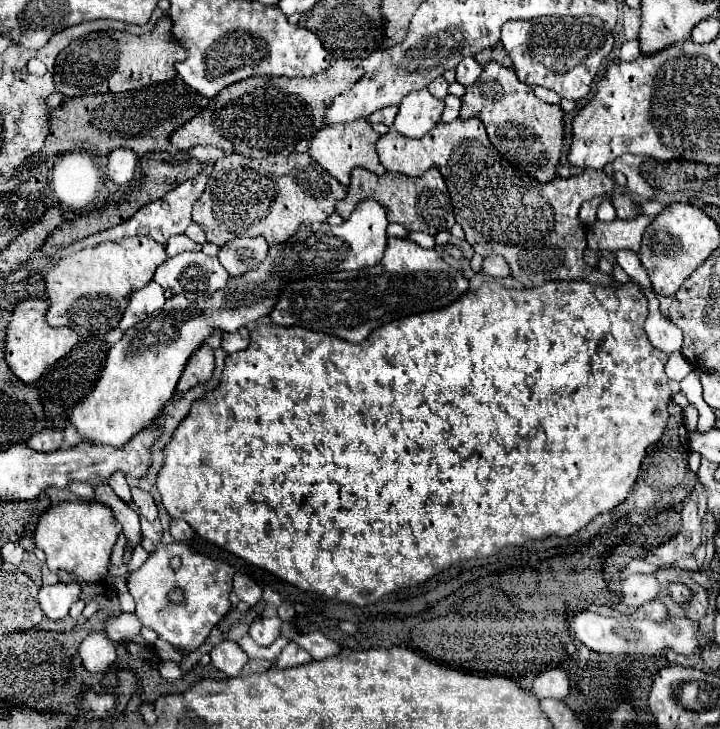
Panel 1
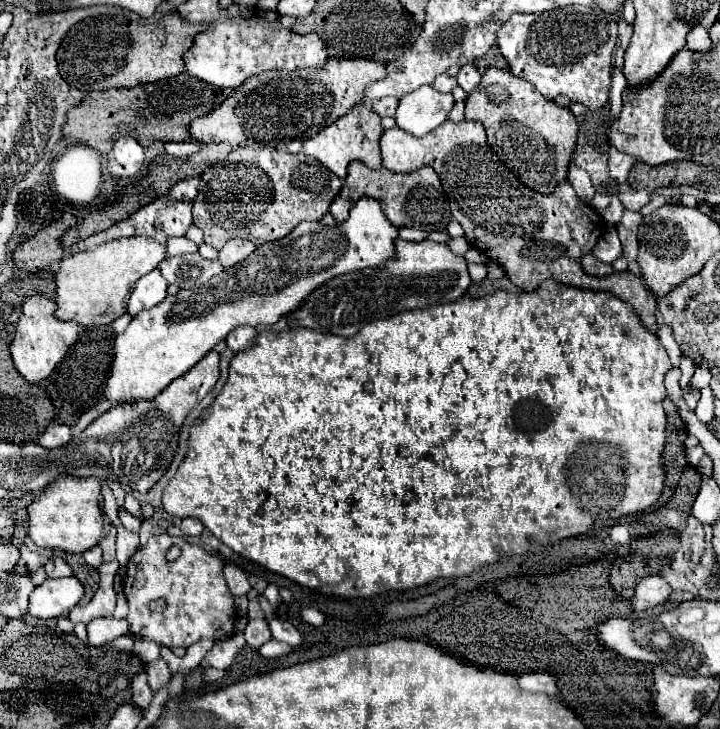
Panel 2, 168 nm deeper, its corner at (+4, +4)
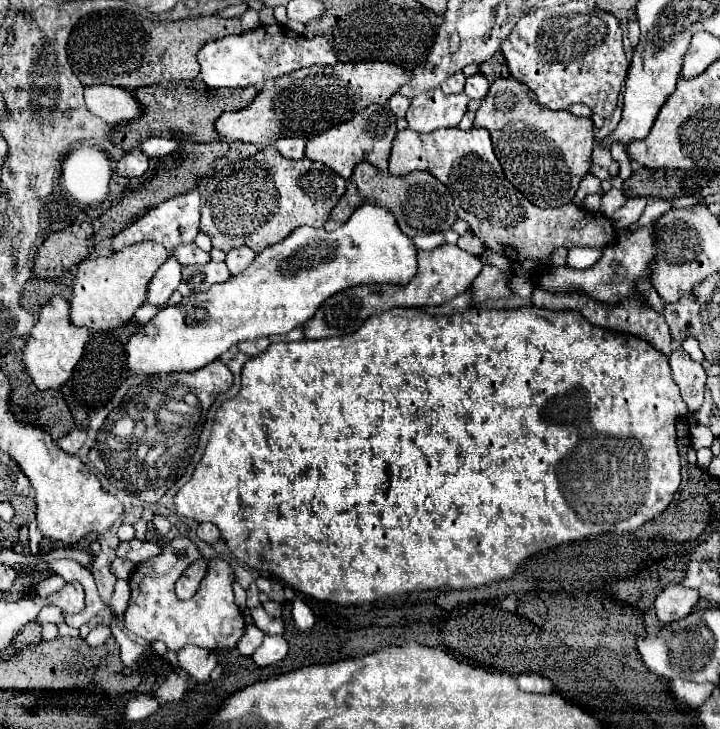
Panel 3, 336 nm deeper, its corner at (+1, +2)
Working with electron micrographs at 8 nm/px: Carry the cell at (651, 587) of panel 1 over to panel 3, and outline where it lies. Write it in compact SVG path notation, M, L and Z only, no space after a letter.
M669 585L665 587L655 599L657 617L663 623L673 623L687 617L699 601L697 589L687 589L683 585Z

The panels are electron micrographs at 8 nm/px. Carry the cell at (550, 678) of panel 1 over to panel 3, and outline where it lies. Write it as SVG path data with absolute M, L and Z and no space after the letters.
M535 673L519 675L517 685L521 691L527 691L527 693L551 693L553 691L551 681L543 675L535 675Z

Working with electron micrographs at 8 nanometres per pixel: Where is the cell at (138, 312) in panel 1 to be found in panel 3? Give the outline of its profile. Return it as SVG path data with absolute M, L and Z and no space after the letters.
M171 255L155 273L149 283L147 303L151 305L165 305L167 299L177 291L181 281L181 263Z

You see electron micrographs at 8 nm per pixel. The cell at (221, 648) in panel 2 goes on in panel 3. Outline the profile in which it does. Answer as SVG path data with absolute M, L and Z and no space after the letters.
M185 645L177 651L177 663L189 677L193 677L197 683L201 683L201 681L209 679L209 673L217 665L217 657L209 649Z

